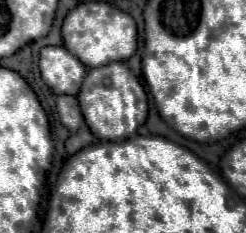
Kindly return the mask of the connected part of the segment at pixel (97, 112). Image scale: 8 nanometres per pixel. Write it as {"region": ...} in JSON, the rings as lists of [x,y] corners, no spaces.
{"region":[[[111,62],[97,70],[89,70],[77,94],[77,100],[87,126],[101,140],[125,140],[127,136],[135,133],[147,118],[145,90],[123,62]]]}

